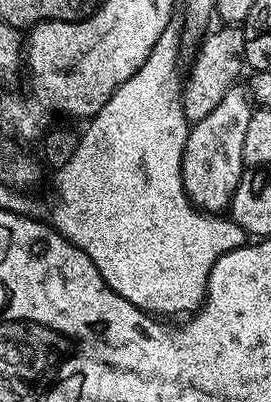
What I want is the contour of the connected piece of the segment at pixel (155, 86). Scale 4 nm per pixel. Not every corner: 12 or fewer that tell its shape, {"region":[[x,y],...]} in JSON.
{"region":[[169,29],[54,172],[125,301],[194,312],[232,219],[191,204]]}

